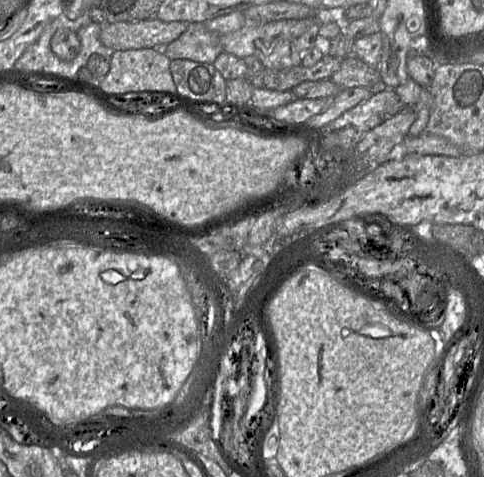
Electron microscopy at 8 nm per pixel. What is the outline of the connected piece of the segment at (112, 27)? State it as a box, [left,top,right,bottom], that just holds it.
[100,17,188,51]

